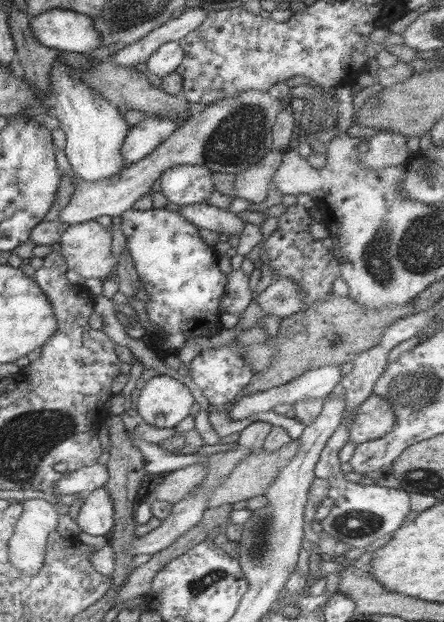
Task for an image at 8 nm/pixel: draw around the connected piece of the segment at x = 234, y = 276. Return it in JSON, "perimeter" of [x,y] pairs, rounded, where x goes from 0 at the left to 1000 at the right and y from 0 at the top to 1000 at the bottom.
{"perimeter":[[[543,431],[527,432],[514,441],[505,479],[495,486],[495,495],[505,503],[543,505],[559,494],[568,479],[568,468],[561,463],[561,445]]]}

